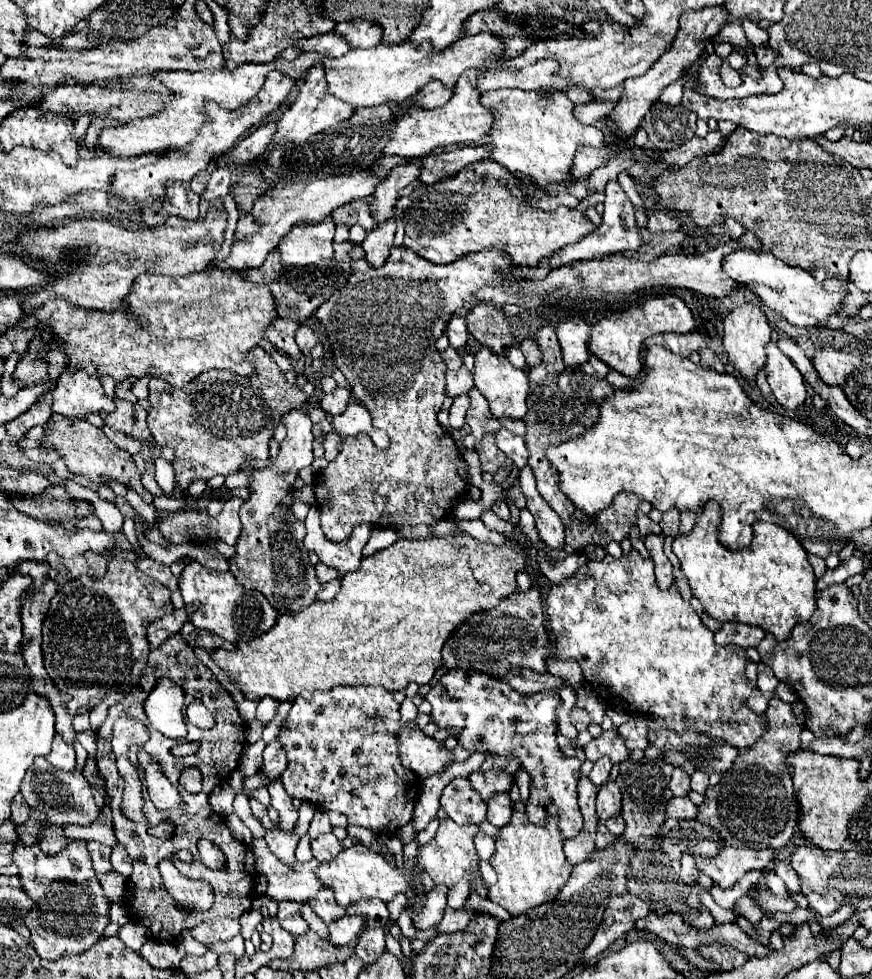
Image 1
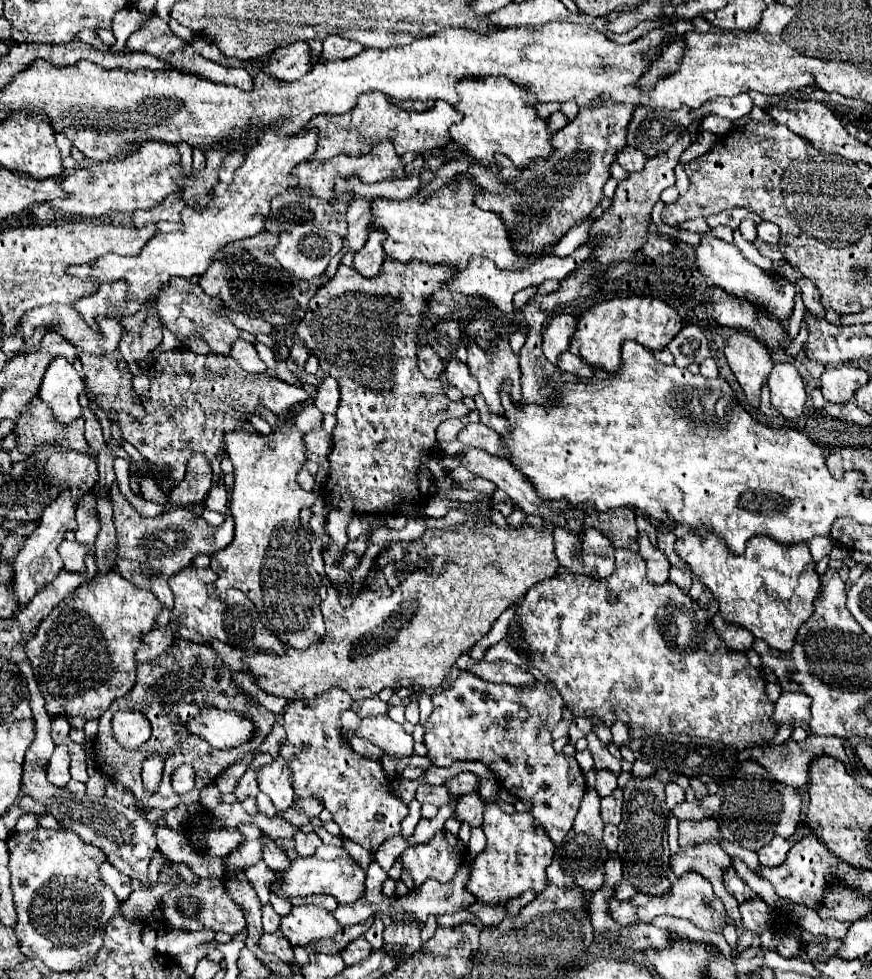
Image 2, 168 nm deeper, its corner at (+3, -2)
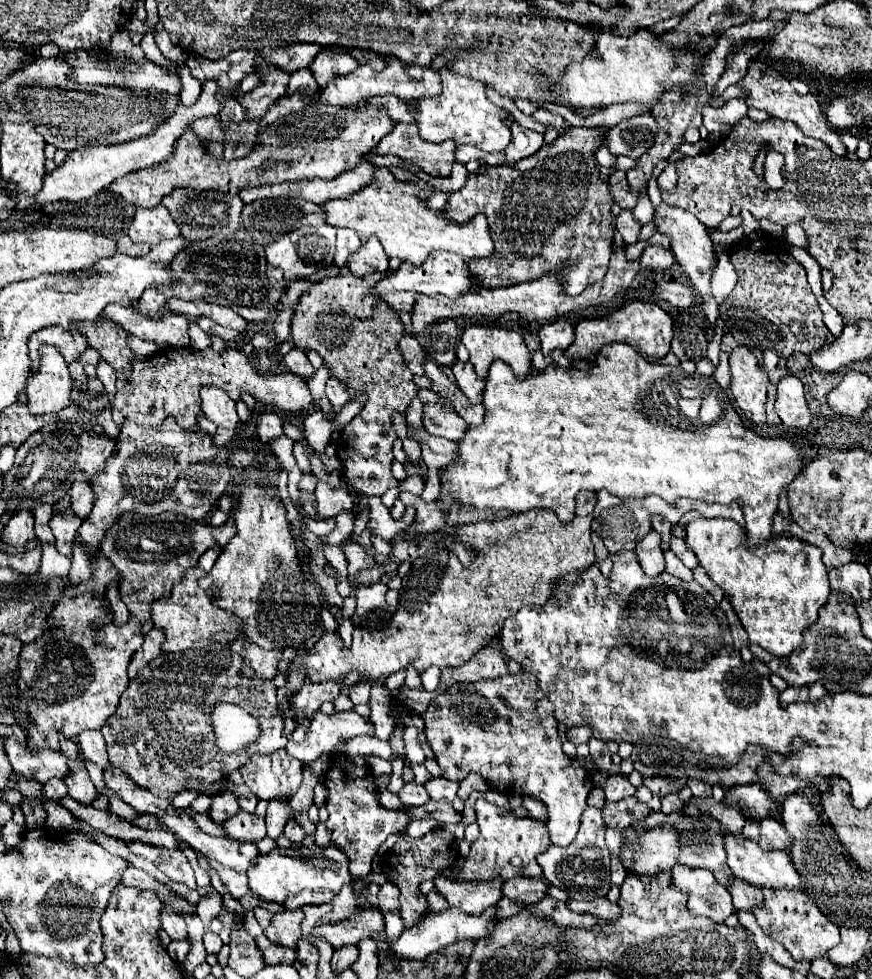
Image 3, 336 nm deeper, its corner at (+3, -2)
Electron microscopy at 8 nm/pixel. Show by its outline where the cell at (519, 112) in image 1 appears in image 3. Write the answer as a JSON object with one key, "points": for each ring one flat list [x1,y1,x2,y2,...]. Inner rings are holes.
{"points":[[442,70,442,94,434,98,420,98,414,102,416,106,416,120,420,128,420,136,426,142,444,142,452,140,456,146,460,144,474,144,484,152,504,152,510,144,510,124,512,114,492,104,486,98,486,84,456,74,452,70]]}

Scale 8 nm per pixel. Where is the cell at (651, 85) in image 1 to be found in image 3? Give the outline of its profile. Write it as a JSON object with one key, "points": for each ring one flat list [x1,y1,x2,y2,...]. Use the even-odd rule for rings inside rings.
{"points":[[566,128,562,134,558,134,558,138,554,142,548,142,544,144,536,154,516,162,516,164,504,164,504,166,482,166,476,174,468,174,468,180,466,184,458,190,458,192,452,192,448,204,444,206,444,210,450,214,450,218,454,218,456,222,468,222,474,214,482,212,486,214,488,218,488,224,490,224,490,230,492,230,492,240,496,244,496,250,498,254,494,254,494,258,480,258,480,260,470,260,470,266,474,266,474,274,478,274,478,282,482,282,482,288,500,288,500,286,512,286,512,284,520,284,520,282,530,282,530,280,536,280,544,274,550,274,550,272,560,272,562,274,562,284,564,284,564,290,572,296,580,294,588,284,594,284,598,280,604,278,606,274,606,268,608,268,608,260,610,260,610,250,612,250,612,230,614,230,614,216,610,214,610,206,612,206,612,194,610,194,610,186,606,180,600,178,600,168,598,168,598,162,596,162,596,150,606,142,606,134,608,130,606,128],[562,260,570,260,570,270,560,270,562,266]]}

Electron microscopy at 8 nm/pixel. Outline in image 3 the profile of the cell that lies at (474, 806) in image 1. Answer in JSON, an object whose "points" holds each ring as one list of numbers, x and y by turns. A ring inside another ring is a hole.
{"points":[[416,782,404,784,404,788,398,792,398,796,406,806,422,806,430,800,426,788,422,784,416,784]]}

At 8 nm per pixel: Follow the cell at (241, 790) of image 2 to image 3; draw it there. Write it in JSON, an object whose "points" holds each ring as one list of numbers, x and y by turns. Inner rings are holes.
{"points":[[222,792,222,794,214,796,212,808,210,808,208,816,210,816,216,824,222,824,222,822,228,820,230,816,234,816,238,810,240,810,238,796,236,796,234,792]]}

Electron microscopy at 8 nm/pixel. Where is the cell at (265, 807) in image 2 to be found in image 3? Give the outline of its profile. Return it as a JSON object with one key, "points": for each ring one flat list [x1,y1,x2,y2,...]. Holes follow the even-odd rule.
{"points":[[268,802,265,817,267,836,278,838,282,834,282,830,284,830,288,818,290,818,290,812,288,812,286,802]]}

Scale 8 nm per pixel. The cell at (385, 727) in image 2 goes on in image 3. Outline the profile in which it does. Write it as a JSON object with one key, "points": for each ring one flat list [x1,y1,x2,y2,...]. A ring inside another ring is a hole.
{"points":[[334,712,332,716,326,716,326,714,314,714,314,720,306,732,306,740,296,744,296,742,288,742,286,744,286,750,298,758,300,762,304,764,310,764,314,760,318,760,322,754,332,754,334,748,354,736,374,736,374,724,370,718,364,718,356,712]]}

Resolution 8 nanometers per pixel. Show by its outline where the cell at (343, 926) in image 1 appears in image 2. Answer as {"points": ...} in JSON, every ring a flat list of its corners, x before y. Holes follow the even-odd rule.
{"points":[[306,904,294,906,290,914,282,916,278,930,290,946,304,946,308,942,316,942,318,938,336,934,338,928,340,924,328,910,316,904]]}

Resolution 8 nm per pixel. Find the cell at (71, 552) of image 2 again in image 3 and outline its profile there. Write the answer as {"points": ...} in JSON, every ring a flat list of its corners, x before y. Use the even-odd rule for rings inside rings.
{"points":[[70,494,56,504,56,510,64,510,64,512,56,512,56,516,50,520,50,528,54,532,56,538,56,548,60,554,72,558,72,542,74,542,74,534,80,528,82,520,78,520,70,507]]}

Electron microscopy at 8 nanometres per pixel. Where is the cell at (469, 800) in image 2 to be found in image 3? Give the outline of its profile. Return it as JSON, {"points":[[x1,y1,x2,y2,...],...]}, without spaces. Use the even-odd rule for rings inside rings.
{"points":[[430,800,426,806,416,806,416,808,404,808,412,820,422,820,422,818,434,818,436,822,442,824,460,824,464,816,454,810,454,806,446,800]]}

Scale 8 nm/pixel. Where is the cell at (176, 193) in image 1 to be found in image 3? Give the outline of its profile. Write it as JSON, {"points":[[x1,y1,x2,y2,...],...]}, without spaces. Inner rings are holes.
{"points":[[162,204,154,206,154,210,138,207,128,230,128,236,134,242,148,244,160,242,162,238,174,238,178,234,180,234,178,224]]}

